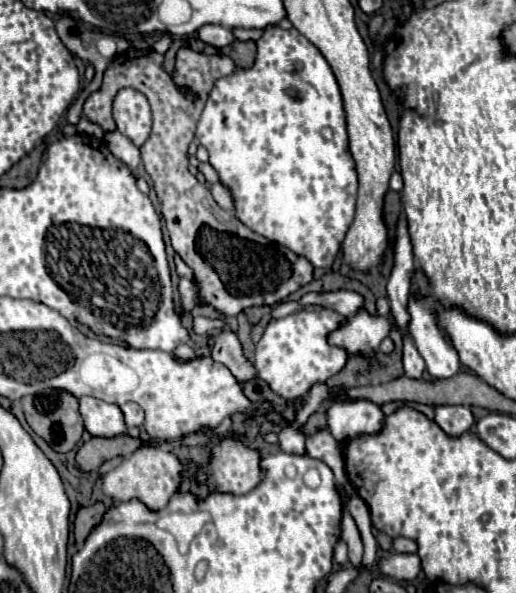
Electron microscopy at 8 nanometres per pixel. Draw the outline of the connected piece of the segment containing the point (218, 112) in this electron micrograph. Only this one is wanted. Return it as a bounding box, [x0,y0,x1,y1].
[197,27,357,267]

